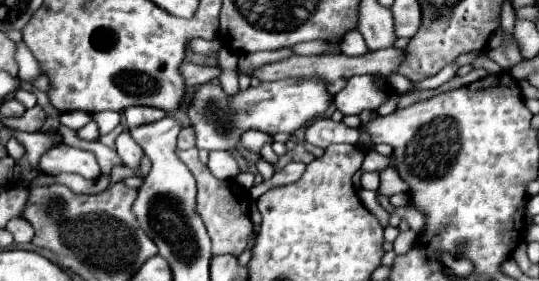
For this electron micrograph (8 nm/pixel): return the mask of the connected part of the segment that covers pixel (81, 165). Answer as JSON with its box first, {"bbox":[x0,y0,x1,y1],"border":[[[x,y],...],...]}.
{"bbox":[39,146,101,180],"border":[[[57,146],[53,150],[47,150],[41,156],[39,168],[45,174],[71,172],[71,174],[79,174],[87,180],[93,180],[101,174],[93,152],[79,150],[79,148],[69,148],[69,146]]]}

